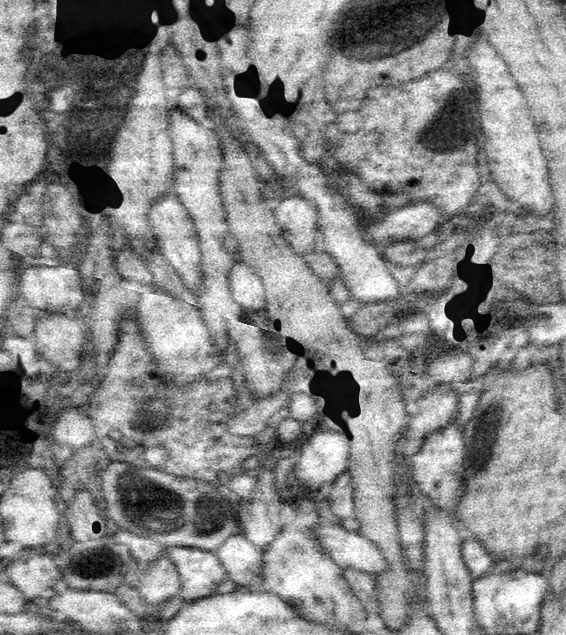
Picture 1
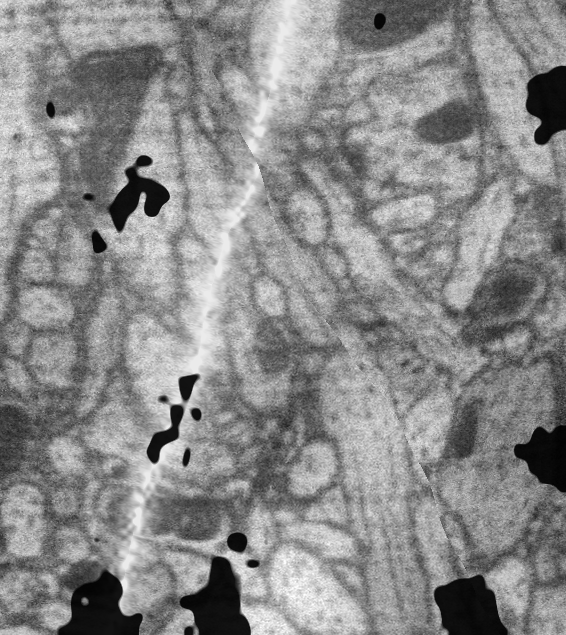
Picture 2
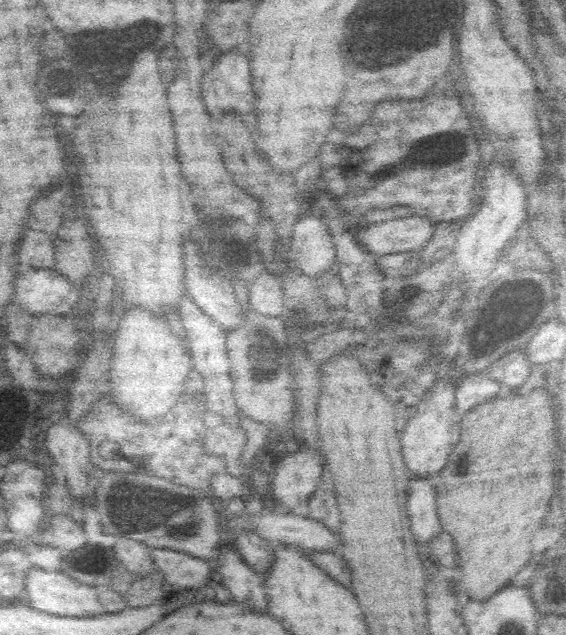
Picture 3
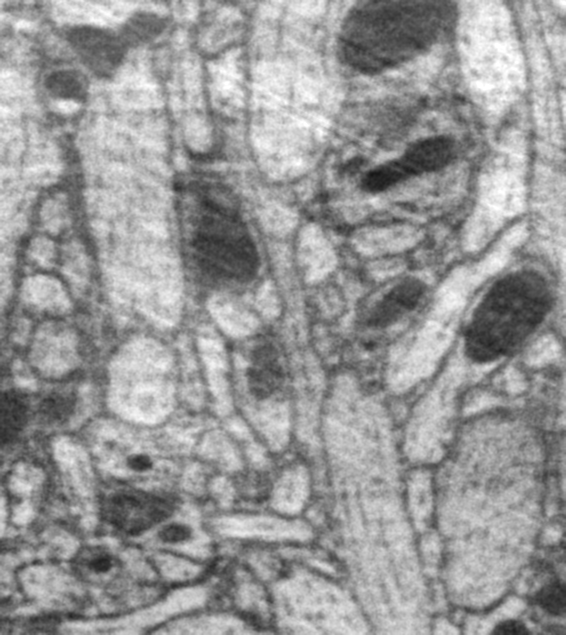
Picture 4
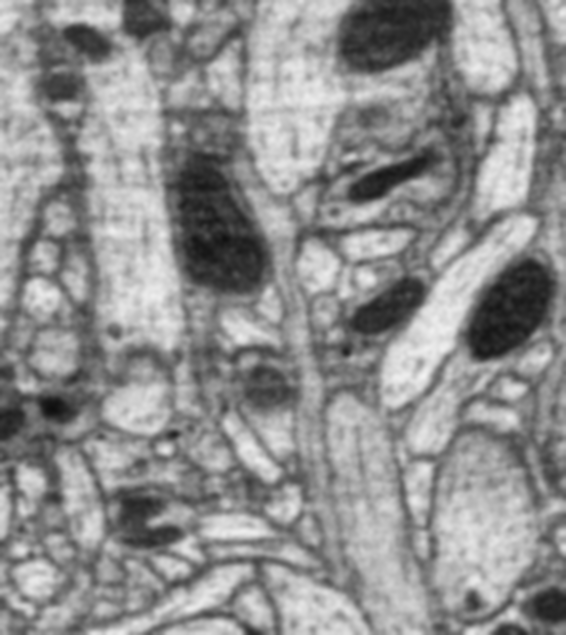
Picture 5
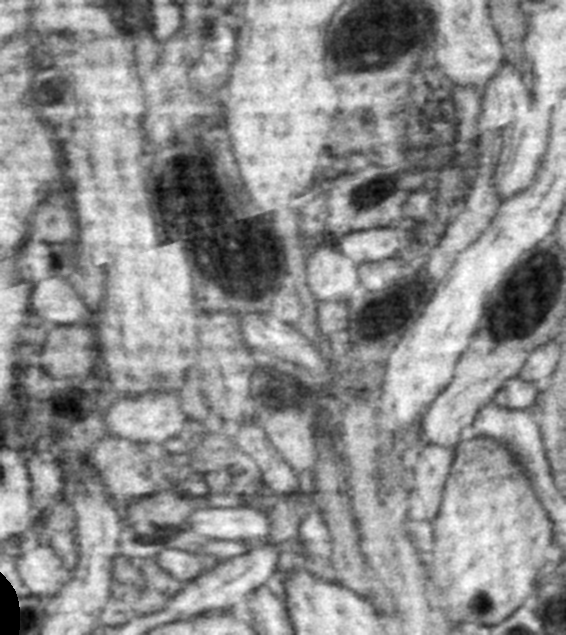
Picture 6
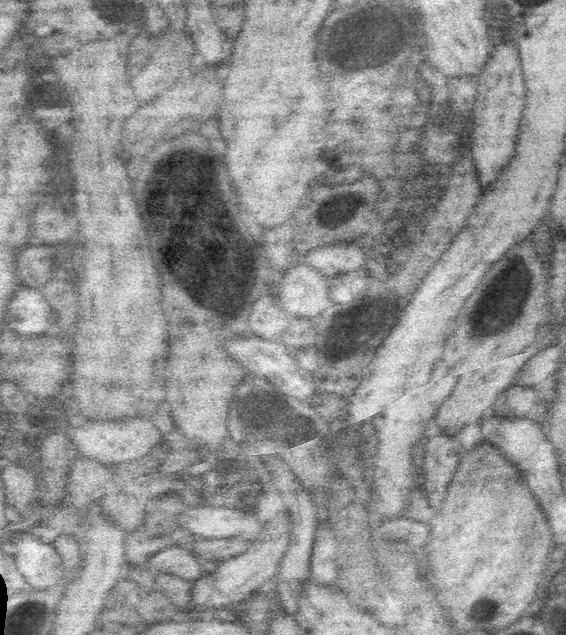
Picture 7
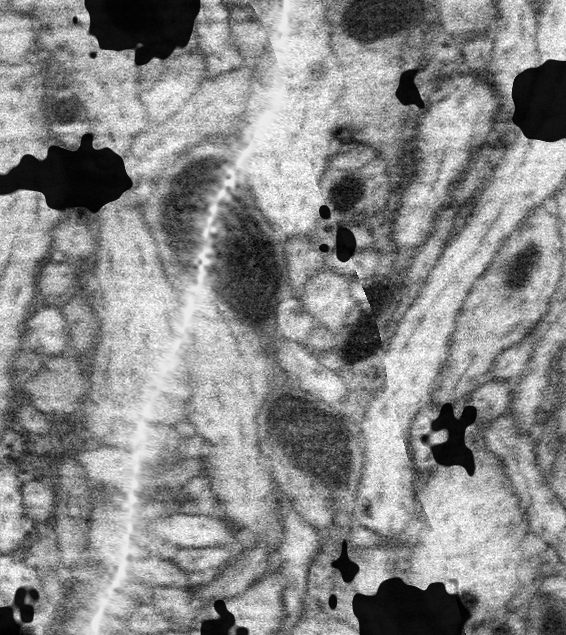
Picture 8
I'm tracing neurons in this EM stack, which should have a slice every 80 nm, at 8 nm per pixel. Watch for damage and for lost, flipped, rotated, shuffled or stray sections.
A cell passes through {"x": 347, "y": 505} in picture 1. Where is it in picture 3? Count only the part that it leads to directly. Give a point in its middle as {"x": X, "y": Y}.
{"x": 323, "y": 508}

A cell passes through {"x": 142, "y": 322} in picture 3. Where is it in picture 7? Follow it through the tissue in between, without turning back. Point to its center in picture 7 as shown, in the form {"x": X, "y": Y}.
{"x": 111, "y": 444}

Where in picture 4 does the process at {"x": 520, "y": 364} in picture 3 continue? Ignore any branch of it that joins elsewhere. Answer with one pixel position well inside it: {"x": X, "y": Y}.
{"x": 510, "y": 382}

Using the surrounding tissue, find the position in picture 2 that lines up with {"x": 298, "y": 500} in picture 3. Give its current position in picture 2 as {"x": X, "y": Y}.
{"x": 305, "y": 503}

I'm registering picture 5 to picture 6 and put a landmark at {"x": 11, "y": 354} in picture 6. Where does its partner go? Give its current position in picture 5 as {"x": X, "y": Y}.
{"x": 0, "y": 358}

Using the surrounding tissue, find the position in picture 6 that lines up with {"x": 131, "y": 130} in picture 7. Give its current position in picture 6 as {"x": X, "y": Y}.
{"x": 136, "y": 129}

